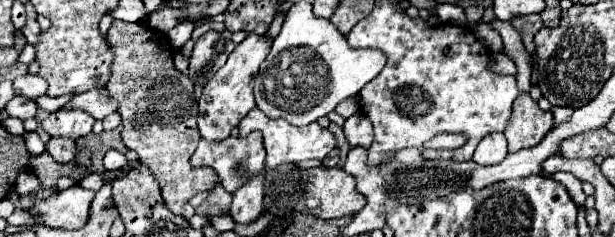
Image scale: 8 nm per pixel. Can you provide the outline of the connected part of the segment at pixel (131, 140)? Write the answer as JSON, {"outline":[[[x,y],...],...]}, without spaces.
{"outline":[[[114,20],[106,40],[114,50],[112,78],[106,84],[106,90],[118,102],[122,140],[158,180],[164,204],[174,214],[180,214],[182,204],[188,202],[194,192],[208,190],[216,182],[216,172],[212,168],[194,168],[190,164],[190,156],[200,140],[194,86],[186,74],[174,68],[174,52],[166,34],[152,30],[144,22]]]}

